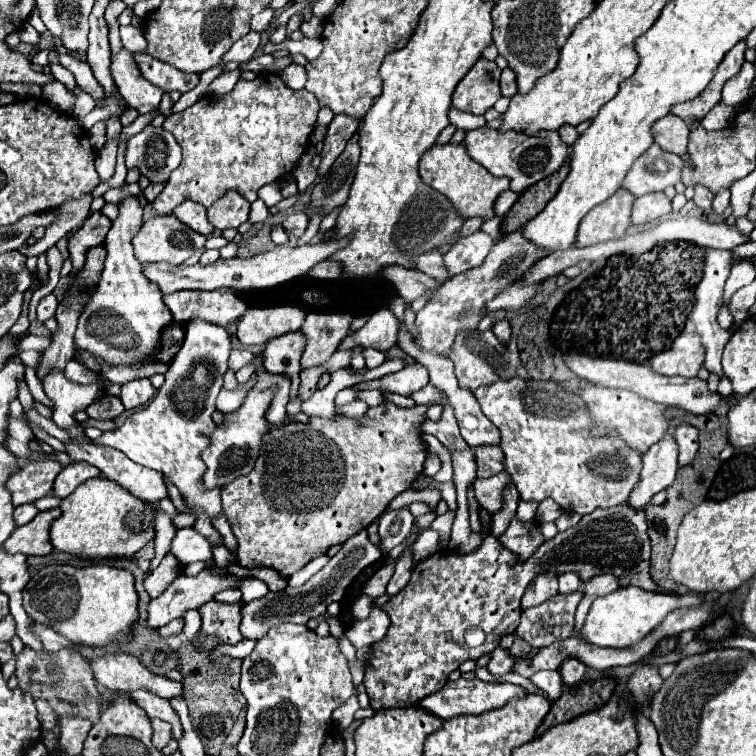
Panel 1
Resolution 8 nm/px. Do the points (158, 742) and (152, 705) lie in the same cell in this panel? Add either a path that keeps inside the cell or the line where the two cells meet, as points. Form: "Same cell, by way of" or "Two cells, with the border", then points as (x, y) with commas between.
Two cells, with the border (150, 719), (170, 721), (170, 723), (172, 724), (174, 739)

